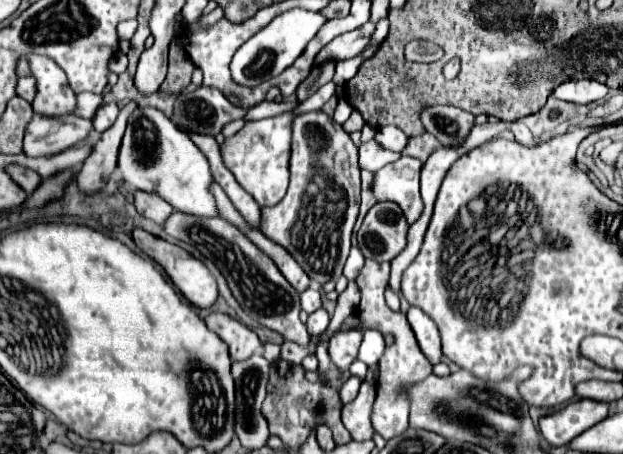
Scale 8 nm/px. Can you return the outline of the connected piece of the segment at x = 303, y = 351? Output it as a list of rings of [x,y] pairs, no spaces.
[[[312,337],[308,345],[298,345],[294,341],[284,341],[282,343],[282,359],[290,361],[290,363],[302,363],[302,359],[306,355],[314,355],[316,353],[316,347],[320,343],[320,337]]]

